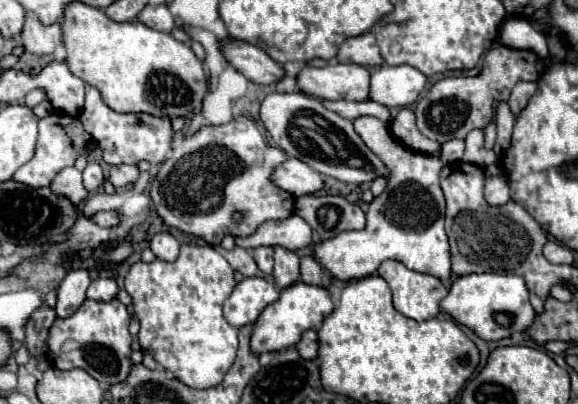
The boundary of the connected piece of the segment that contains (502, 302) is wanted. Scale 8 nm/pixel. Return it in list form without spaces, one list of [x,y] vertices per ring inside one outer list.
[[[472,274],[460,276],[452,282],[448,296],[442,300],[442,310],[448,312],[458,324],[470,328],[482,340],[502,340],[514,332],[524,332],[536,318],[528,300],[530,292],[522,276],[502,274]]]

